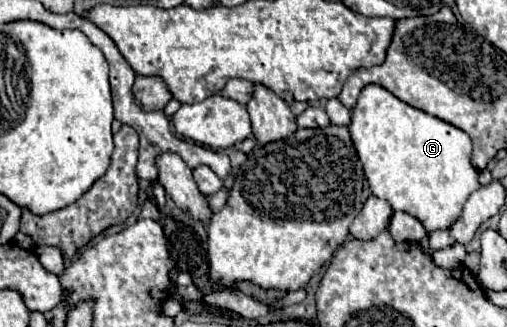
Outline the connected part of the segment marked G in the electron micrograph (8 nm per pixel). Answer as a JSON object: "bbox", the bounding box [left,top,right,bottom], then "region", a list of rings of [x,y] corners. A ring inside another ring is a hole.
{"bbox":[349,85,481,233],"region":[[[367,85],[361,91],[349,131],[373,195],[385,199],[393,211],[405,211],[419,219],[427,233],[455,223],[469,195],[481,187],[479,173],[471,165],[471,137],[463,129],[403,103],[379,85]]]}

